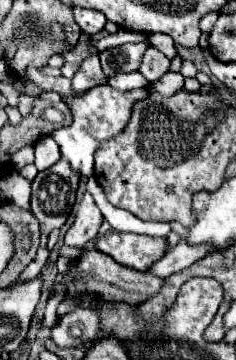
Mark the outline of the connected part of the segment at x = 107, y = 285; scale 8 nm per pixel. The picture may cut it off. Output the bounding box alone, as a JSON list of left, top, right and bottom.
[55,248,163,306]

